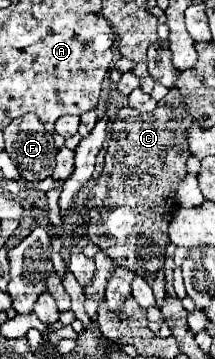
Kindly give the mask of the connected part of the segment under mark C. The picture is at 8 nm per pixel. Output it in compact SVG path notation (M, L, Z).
M172 88L168 94L166 94L166 104L164 102L158 102L158 106L152 110L152 112L148 112L148 114L140 114L140 112L136 112L134 108L120 108L118 110L118 114L116 116L112 116L112 120L110 120L110 126L108 126L108 140L106 140L106 160L104 160L104 170L102 170L102 174L98 176L98 182L96 182L96 186L92 188L92 196L88 198L88 202L86 202L86 206L88 206L88 210L90 210L90 218L88 218L88 224L86 224L86 236L94 242L94 244L98 244L100 246L100 250L104 250L104 252L110 252L108 256L112 256L118 264L122 264L122 266L126 266L126 268L130 268L132 272L136 272L138 276L142 276L148 284L150 284L150 288L154 290L154 296L156 296L156 306L162 306L162 302L166 300L166 290L164 290L164 250L166 250L166 246L170 244L170 238L168 238L168 224L170 224L170 220L172 220L172 214L174 214L174 210L176 210L176 190L178 190L178 186L180 186L180 182L182 182L182 178L186 176L186 160L188 160L188 144L186 144L186 128L192 124L194 120L192 120L192 116L184 110L184 102L182 102L182 98L180 98L180 92L178 92L178 88Z

